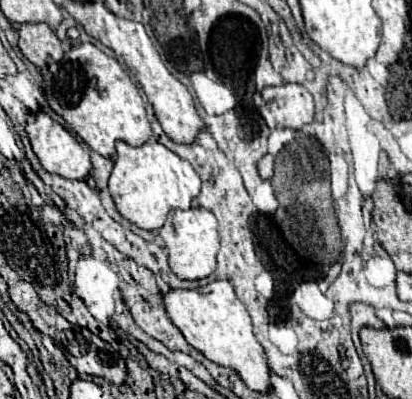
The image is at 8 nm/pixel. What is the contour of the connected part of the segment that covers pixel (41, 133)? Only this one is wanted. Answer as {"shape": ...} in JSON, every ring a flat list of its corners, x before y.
{"shape":[[39,111,33,113,25,125,25,131,29,135,31,147,35,151,35,155,39,157,41,165,53,173,53,175,61,175,65,179,85,179,91,173,91,159,89,159,89,151,83,149,83,145,57,121,53,121,47,113]]}

